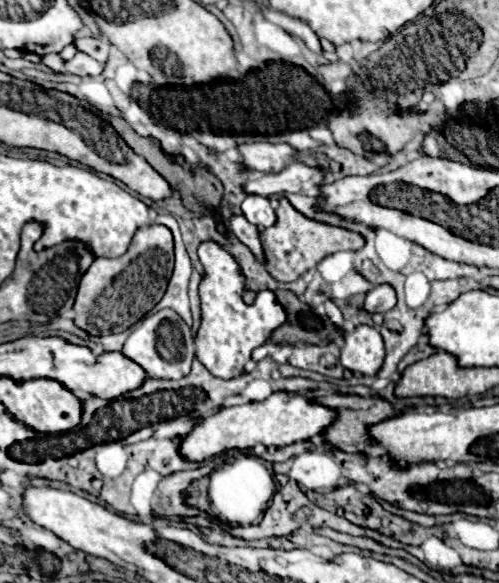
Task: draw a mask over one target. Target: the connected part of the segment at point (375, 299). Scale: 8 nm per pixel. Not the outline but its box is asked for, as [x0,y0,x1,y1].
[363,284,397,314]

